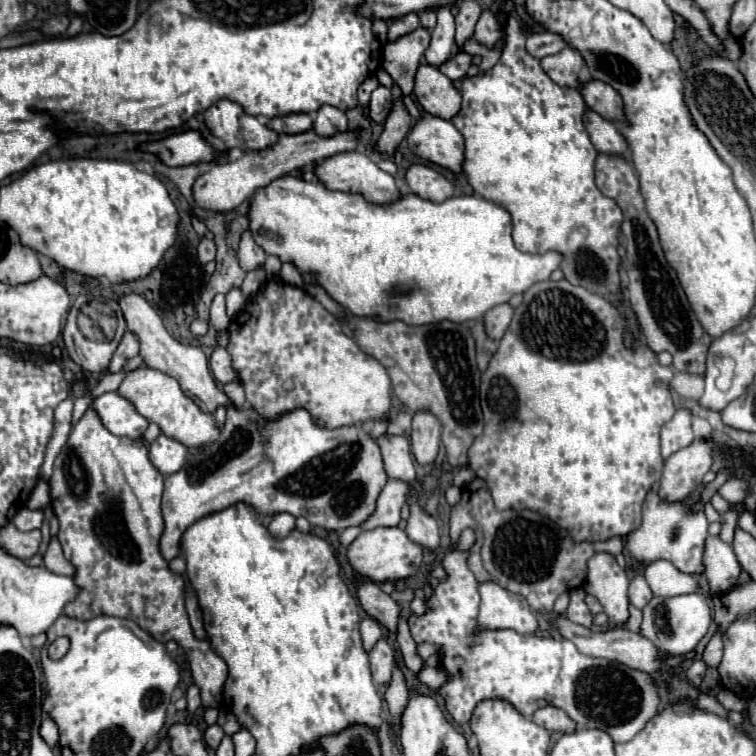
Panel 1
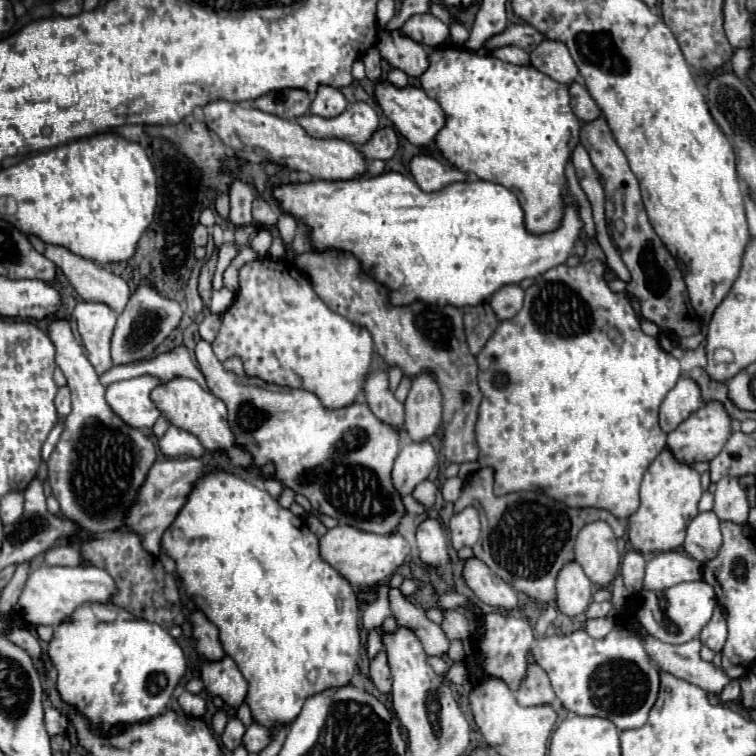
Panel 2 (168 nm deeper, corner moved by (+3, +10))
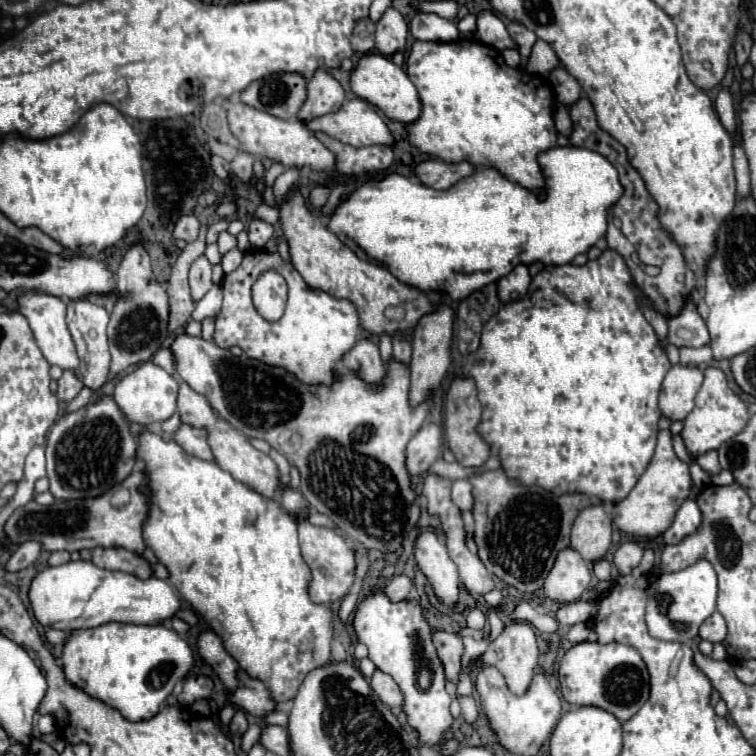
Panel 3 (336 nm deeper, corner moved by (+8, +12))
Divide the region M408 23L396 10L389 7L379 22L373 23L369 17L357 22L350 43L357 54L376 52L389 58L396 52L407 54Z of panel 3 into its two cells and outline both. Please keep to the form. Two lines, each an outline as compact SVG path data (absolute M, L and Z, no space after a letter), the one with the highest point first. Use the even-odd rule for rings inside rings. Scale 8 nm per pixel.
M389 7L376 22L375 52L387 58L396 52L407 54L408 35L408 23L404 17L396 8Z
M369 17L357 22L350 38L355 53L364 55L375 52L375 29L376 23L373 23Z

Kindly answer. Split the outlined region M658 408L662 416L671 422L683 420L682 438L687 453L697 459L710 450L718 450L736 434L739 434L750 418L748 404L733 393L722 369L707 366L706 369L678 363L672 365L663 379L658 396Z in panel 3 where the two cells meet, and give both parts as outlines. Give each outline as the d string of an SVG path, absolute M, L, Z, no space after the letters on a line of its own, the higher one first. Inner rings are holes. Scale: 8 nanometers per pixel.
M678 363L672 365L663 379L658 396L658 408L662 416L671 422L685 420L695 407L695 398L703 385L704 371Z
M711 365L703 371L703 385L696 394L695 407L683 420L683 430L680 433L687 453L694 459L710 450L717 451L724 442L739 434L746 427L751 415L748 412L748 404L731 390L726 373L723 373L722 369Z

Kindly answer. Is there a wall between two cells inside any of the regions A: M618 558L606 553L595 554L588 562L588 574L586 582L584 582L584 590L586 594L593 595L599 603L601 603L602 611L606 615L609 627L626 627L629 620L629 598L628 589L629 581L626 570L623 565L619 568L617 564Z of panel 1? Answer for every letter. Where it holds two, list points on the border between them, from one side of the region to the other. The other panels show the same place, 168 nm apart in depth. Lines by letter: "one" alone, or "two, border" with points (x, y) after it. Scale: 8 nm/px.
A: one

